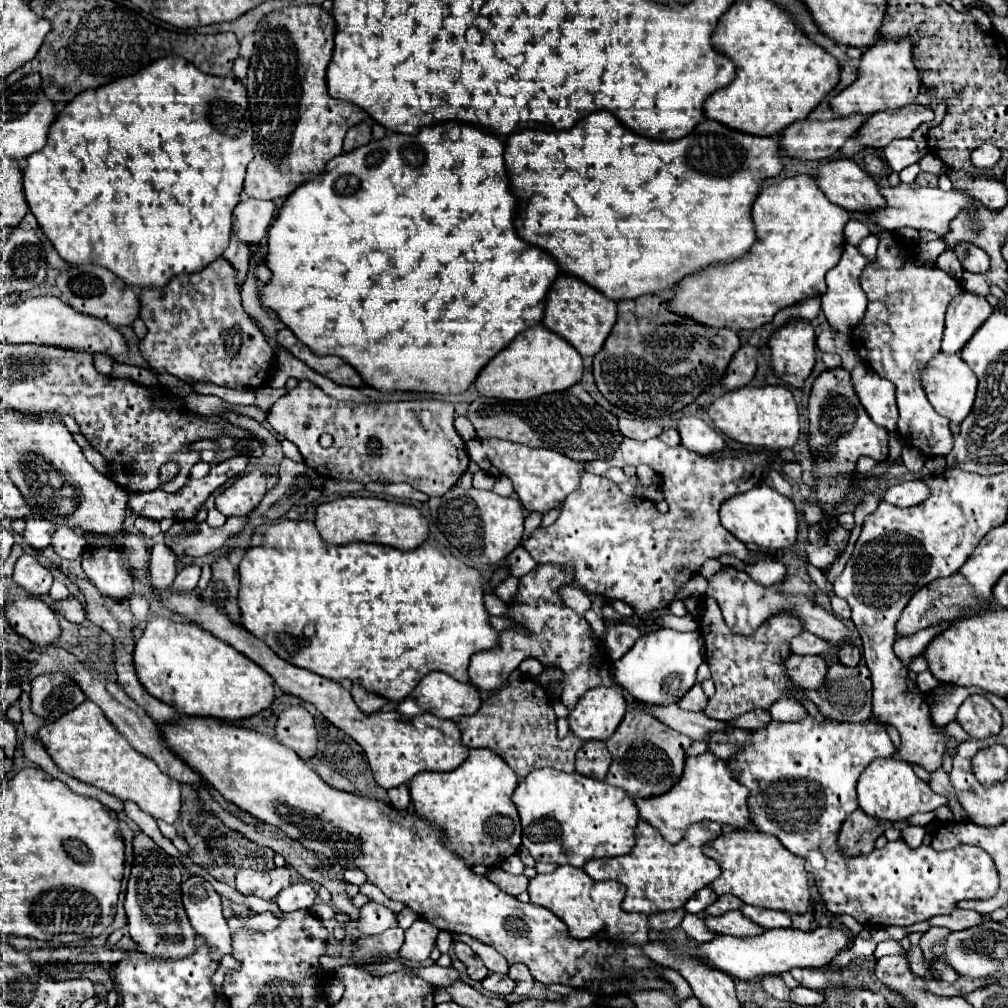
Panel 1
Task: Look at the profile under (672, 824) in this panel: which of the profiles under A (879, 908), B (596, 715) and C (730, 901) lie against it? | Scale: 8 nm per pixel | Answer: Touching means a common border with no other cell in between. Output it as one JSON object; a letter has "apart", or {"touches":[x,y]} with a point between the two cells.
{"A":{"touches":[745,787]},"B":"apart","C":"apart"}

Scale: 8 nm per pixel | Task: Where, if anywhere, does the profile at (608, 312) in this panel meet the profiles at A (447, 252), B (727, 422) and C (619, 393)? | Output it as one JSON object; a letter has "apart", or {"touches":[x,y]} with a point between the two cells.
{"A":{"touches":[546,297]},"B":"apart","C":{"touches":[609,332]}}

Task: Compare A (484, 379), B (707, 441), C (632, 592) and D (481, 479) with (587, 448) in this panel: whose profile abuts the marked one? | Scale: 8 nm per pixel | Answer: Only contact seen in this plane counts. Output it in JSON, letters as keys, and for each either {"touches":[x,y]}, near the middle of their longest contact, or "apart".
{"A":{"touches":[528,399]},"B":"apart","C":{"touches":[615,450]},"D":"apart"}

